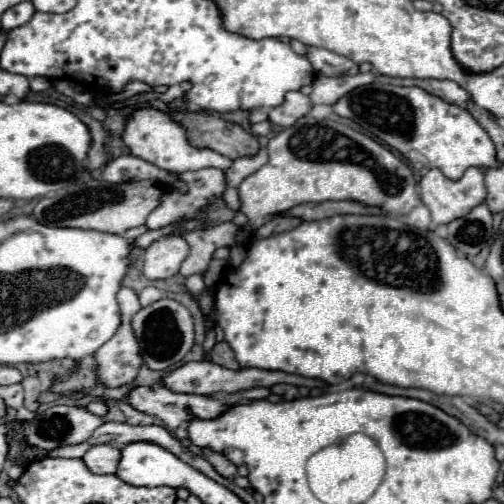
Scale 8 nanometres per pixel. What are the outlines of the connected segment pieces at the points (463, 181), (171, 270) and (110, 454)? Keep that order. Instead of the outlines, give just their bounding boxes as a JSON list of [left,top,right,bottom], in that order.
[[418,167,486,227],[142,235,188,279],[82,445,120,473]]

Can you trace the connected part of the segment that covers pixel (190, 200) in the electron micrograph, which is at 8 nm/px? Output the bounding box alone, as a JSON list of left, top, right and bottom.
[146,167,224,229]

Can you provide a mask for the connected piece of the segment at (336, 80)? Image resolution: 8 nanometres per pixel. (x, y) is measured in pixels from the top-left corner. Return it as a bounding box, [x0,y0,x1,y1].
[310,73,376,105]

